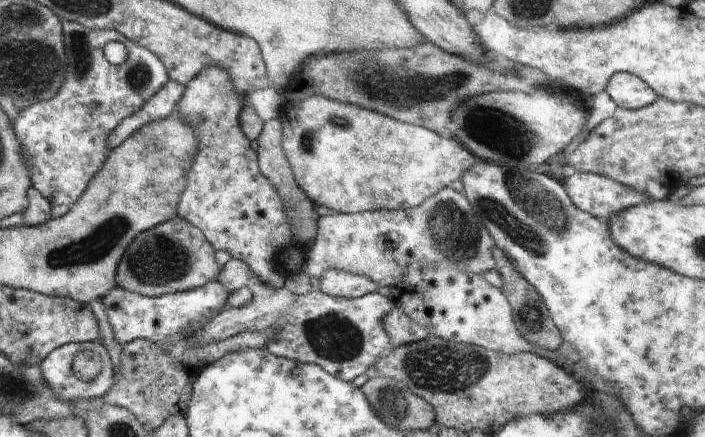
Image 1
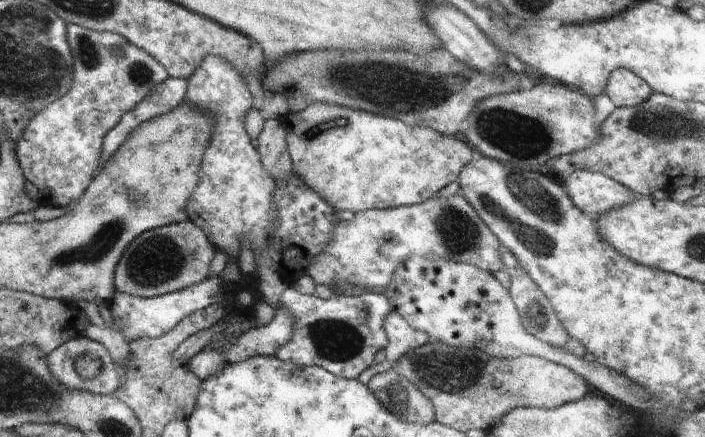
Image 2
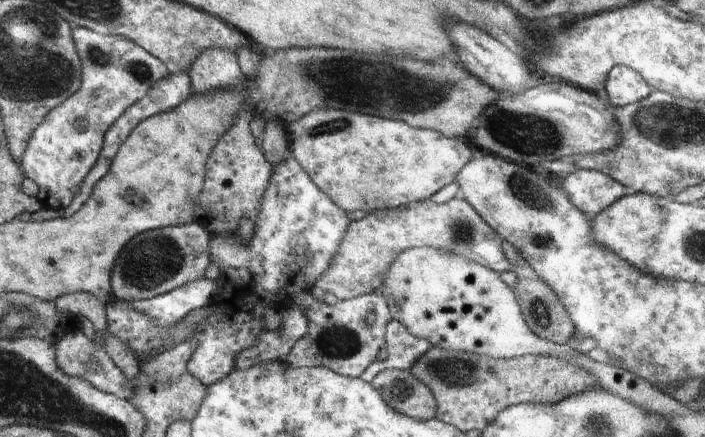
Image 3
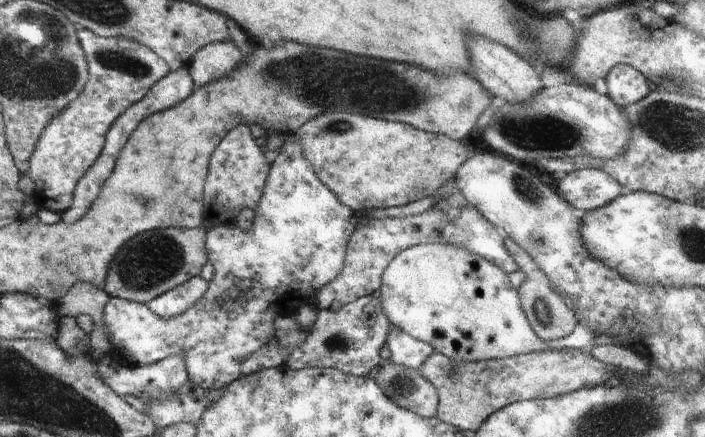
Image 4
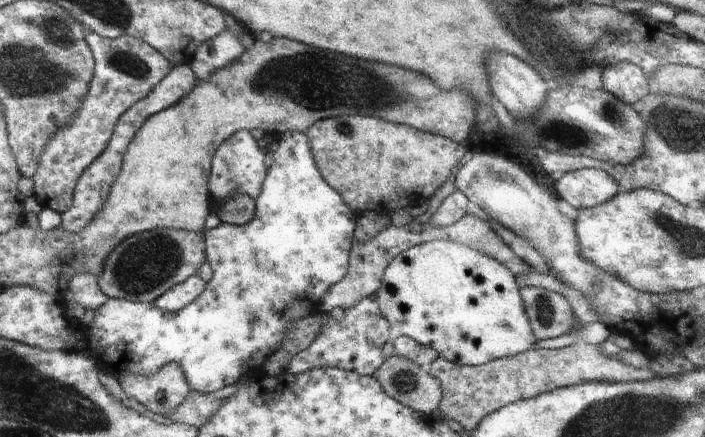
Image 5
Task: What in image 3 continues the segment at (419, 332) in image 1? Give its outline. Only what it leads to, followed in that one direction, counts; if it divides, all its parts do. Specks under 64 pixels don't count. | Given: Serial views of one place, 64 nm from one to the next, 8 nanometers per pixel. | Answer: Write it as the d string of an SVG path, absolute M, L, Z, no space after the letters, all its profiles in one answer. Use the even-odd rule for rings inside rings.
M392 318L386 326L385 339L388 351L388 356L383 360L385 369L410 370L414 366L414 362L420 360L420 356L433 347L431 342L425 338L412 336L404 324Z

